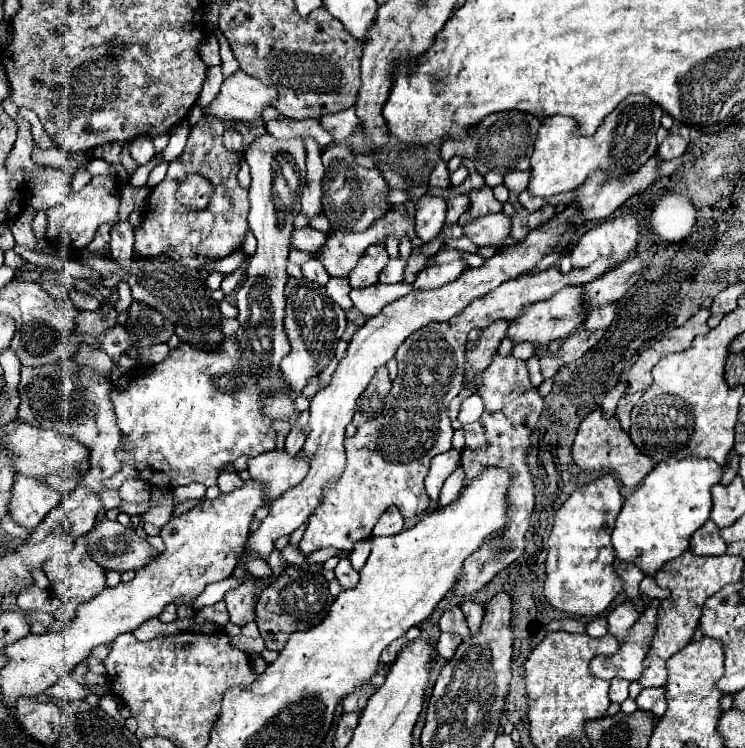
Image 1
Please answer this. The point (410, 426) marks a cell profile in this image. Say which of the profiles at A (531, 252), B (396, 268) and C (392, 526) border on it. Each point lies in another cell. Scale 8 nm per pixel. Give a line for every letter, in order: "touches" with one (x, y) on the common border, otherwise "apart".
A: touches (462, 311)
B: apart
C: touches (383, 512)

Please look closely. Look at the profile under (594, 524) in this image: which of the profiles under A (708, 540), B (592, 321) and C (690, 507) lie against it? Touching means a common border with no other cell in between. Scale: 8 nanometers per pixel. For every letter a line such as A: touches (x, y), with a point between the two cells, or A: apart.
A: apart
B: apart
C: touches (614, 527)

